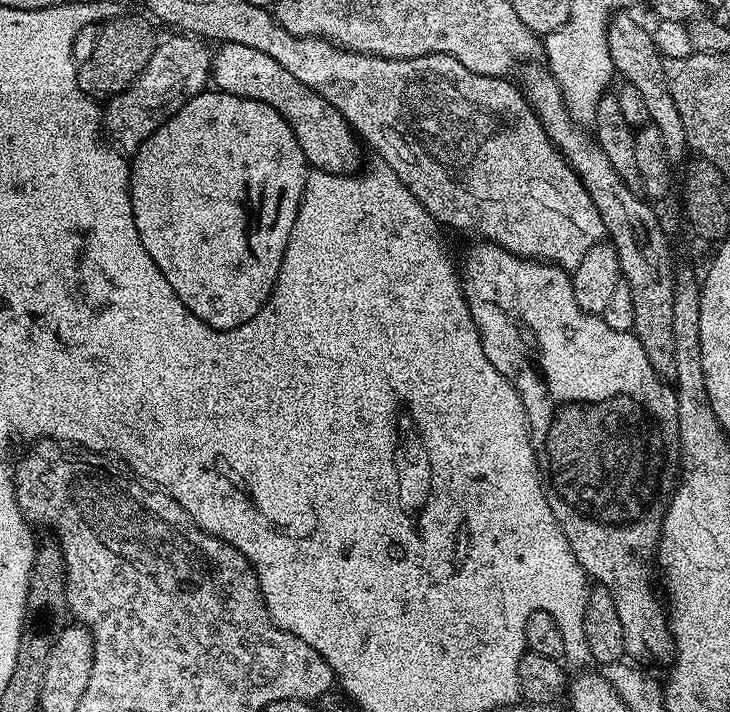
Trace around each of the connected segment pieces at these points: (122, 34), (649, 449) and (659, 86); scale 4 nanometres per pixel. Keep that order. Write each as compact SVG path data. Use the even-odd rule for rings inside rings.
M121 14L116 19L99 25L100 33L96 36L96 45L89 50L85 60L79 61L76 69L78 86L87 96L100 102L107 101L129 88L138 78L138 74L142 74L158 43L158 35L152 29L153 21L147 15L144 16Z
M476 242L476 245L464 256L464 268L462 264L462 287L464 297L468 303L470 314L474 318L474 326L480 335L482 350L486 350L486 358L490 358L490 366L498 370L514 386L514 390L522 398L522 406L526 410L528 429L532 435L532 445L536 451L536 461L540 467L544 493L550 502L550 510L554 510L554 518L558 518L558 526L562 526L562 534L570 542L578 562L584 567L585 573L592 576L599 587L610 590L614 598L614 606L618 606L618 619L622 621L622 638L624 639L624 651L633 661L641 665L664 664L671 665L676 658L676 643L672 637L672 630L668 622L668 613L665 605L656 597L652 589L652 572L648 564L636 553L636 548L643 544L660 543L660 528L664 524L664 515L668 504L672 501L672 494L676 491L680 474L680 431L678 430L678 402L676 401L676 389L665 377L655 372L642 345L632 332L622 330L610 330L606 322L600 316L591 316L588 312L574 302L574 290L569 273L556 264L546 264L543 260L523 260L520 256L510 254L502 250L496 244Z
M624 10L617 11L608 22L608 45L612 67L615 75L623 83L634 86L634 90L642 94L651 127L656 128L658 134L662 134L662 146L666 146L669 164L683 165L690 149L686 138L686 126L682 126L678 106L674 106L674 98L670 98L670 86L666 82L664 69L665 59L654 46L651 31L647 27L644 29L634 17L627 16L628 14Z

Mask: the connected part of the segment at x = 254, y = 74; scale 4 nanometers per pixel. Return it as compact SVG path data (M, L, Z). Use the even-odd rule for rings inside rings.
M220 44L212 58L210 80L219 91L226 94L245 96L276 108L278 114L286 118L290 130L294 130L294 138L298 138L298 146L302 146L302 154L313 169L337 174L357 171L361 145L346 118L342 118L342 114L330 106L330 102L310 90L310 86L302 86L302 82L298 82L290 70L278 66L270 54L262 54L262 50L241 44Z

